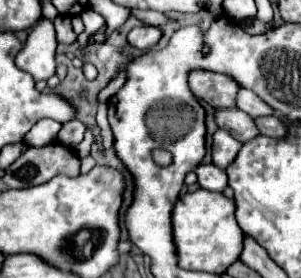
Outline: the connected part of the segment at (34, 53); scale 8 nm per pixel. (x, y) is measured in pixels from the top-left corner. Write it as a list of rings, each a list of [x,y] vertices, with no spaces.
[[[42,17],[28,33],[26,43],[16,55],[18,69],[30,73],[34,81],[46,81],[56,73],[56,35],[48,17]]]

